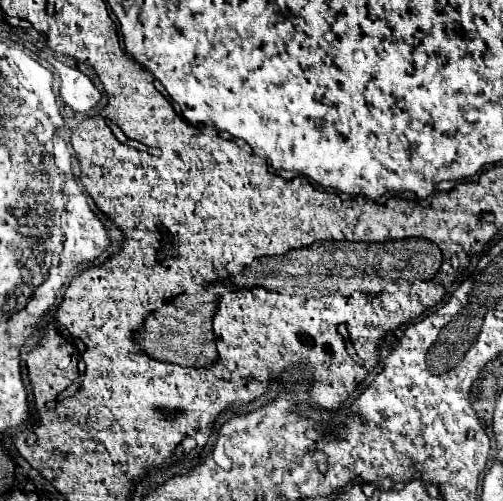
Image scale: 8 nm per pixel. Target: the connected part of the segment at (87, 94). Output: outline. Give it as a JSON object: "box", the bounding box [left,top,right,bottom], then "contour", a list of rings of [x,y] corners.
{"box":[53,62,101,114],"contour":[[[55,62],[53,66],[61,76],[61,98],[67,106],[71,106],[75,112],[87,114],[99,104],[101,92],[83,72],[79,72],[77,68],[69,68],[61,62]]]}

